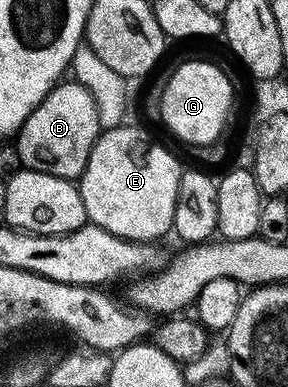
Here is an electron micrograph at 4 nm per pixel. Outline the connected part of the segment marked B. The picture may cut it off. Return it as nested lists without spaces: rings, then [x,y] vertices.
[[[63,83],[55,87],[52,95],[48,95],[48,99],[34,112],[32,119],[28,121],[16,138],[16,148],[21,168],[55,176],[56,179],[73,183],[80,182],[92,157],[93,148],[96,147],[99,137],[104,132],[102,117],[98,114],[98,109],[100,110],[99,102],[94,100],[90,90],[85,89],[83,85]]]

